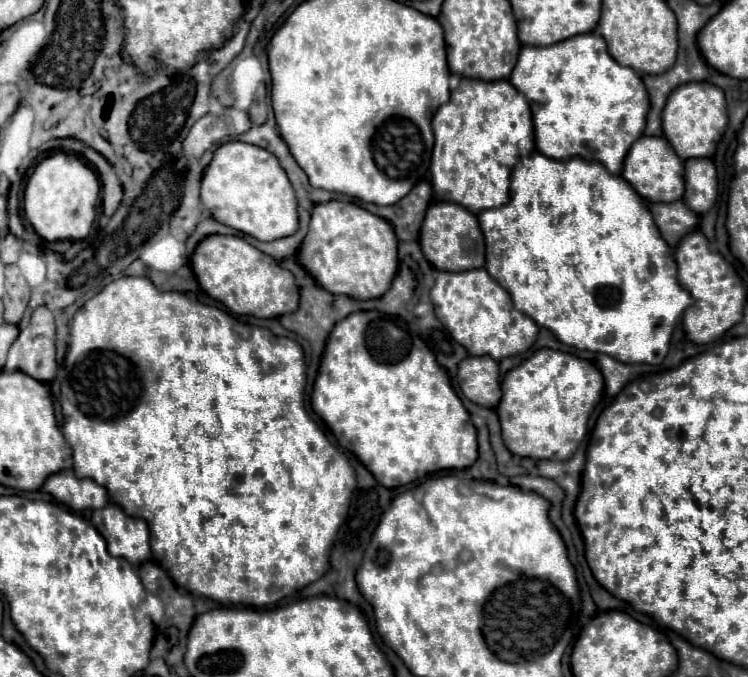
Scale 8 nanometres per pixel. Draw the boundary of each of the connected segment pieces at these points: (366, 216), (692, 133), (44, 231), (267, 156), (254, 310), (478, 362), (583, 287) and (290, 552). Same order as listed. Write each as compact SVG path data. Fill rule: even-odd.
M331 200L311 210L309 232L299 248L299 262L331 294L345 294L359 300L383 296L397 272L397 236L393 226L365 208Z
M689 82L671 92L663 110L663 132L669 144L675 148L677 156L687 158L705 158L713 156L719 140L727 128L727 104L725 94L719 86L709 82Z
M57 152L47 156L31 174L25 186L23 210L35 232L47 240L83 240L95 222L95 204L99 198L99 180L95 172L77 156Z
M227 142L217 148L211 164L203 172L201 202L215 220L257 240L285 238L299 228L295 190L283 166L271 152L255 144Z
M207 236L195 248L191 256L191 266L201 288L211 298L223 302L235 314L277 318L299 308L299 288L293 274L281 268L269 254L257 250L239 236Z
M469 356L459 364L461 392L479 406L497 406L501 400L499 366L491 356Z
M533 152L513 168L509 202L483 210L479 226L487 246L485 268L511 294L519 312L551 330L567 346L603 352L627 364L663 362L671 334L693 300L677 280L673 252L659 236L647 202L627 180L611 176L599 162L583 158L551 160Z
M123 276L107 284L75 312L71 324L71 344L65 362L69 384L77 402L77 414L71 414L63 426L63 436L73 448L75 476L91 478L105 486L111 500L119 504L129 516L147 520L151 530L153 558L163 570L171 574L173 582L179 580L175 582L177 586L221 604L267 606L297 590L303 590L307 584L319 580L329 570L329 552L335 534L347 516L351 492L355 490L357 480L347 456L329 442L319 424L305 412L305 360L303 348L295 340L275 336L269 328L249 326L245 322L239 322L237 328L235 318L217 306L205 306L199 300L189 298L185 292L161 292L145 276Z

